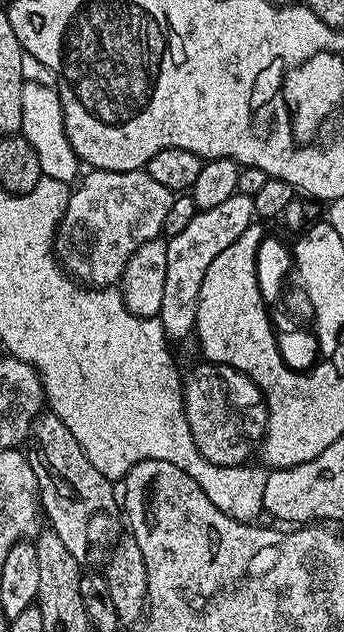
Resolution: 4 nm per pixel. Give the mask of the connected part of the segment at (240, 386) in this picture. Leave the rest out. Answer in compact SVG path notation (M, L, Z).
M201 361L190 375L183 379L185 393L185 412L188 424L191 425L191 435L195 437L195 445L207 461L224 467L239 467L250 462L249 459L260 448L261 440L269 424L269 408L265 405L265 395L250 375L243 374L226 363Z

